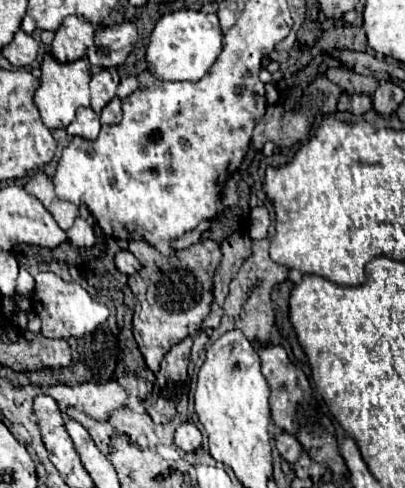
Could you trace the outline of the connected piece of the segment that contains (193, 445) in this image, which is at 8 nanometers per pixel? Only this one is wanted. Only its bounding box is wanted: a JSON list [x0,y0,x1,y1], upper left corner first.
[175,421,201,451]

